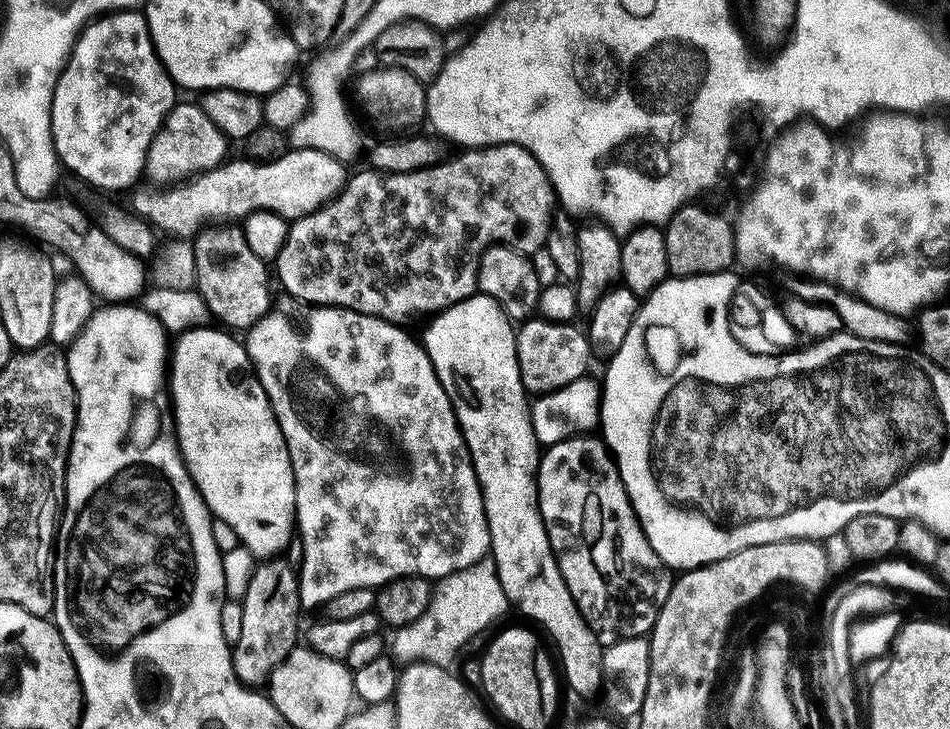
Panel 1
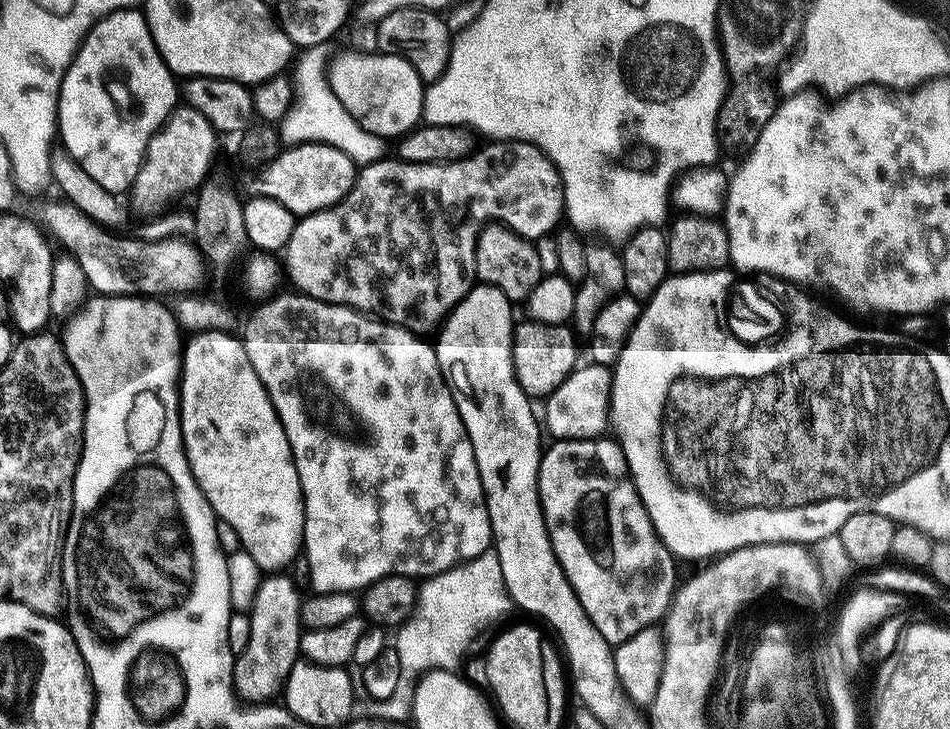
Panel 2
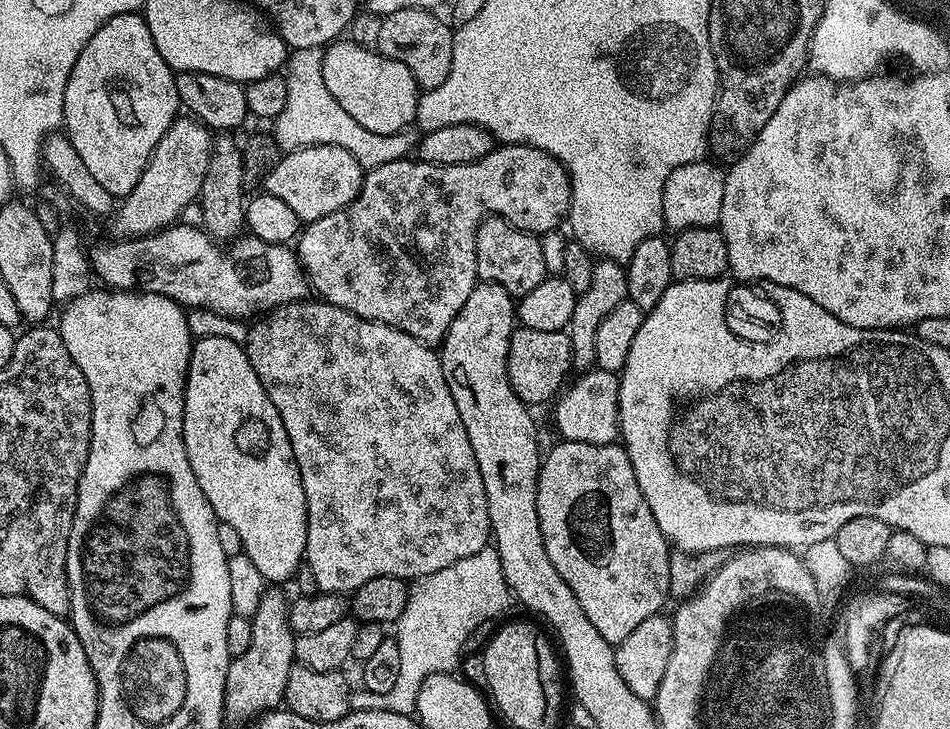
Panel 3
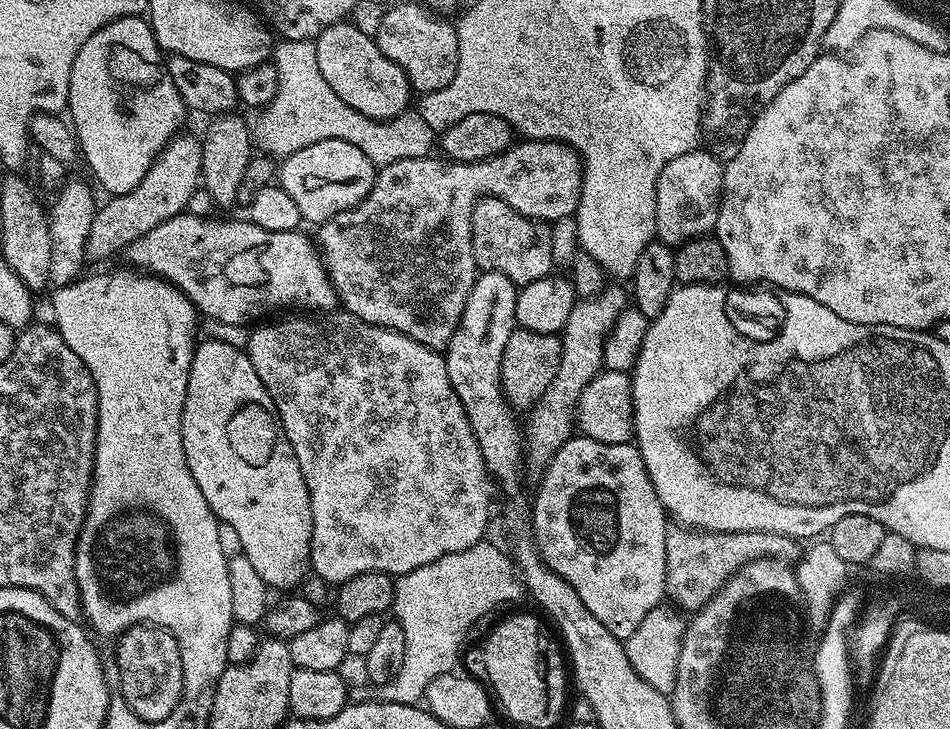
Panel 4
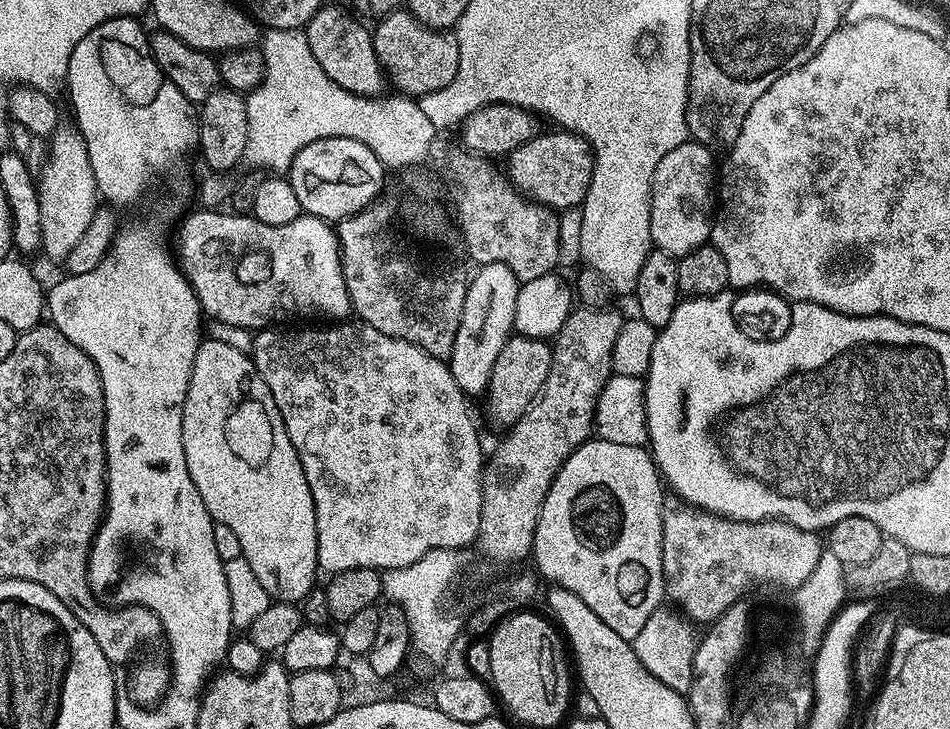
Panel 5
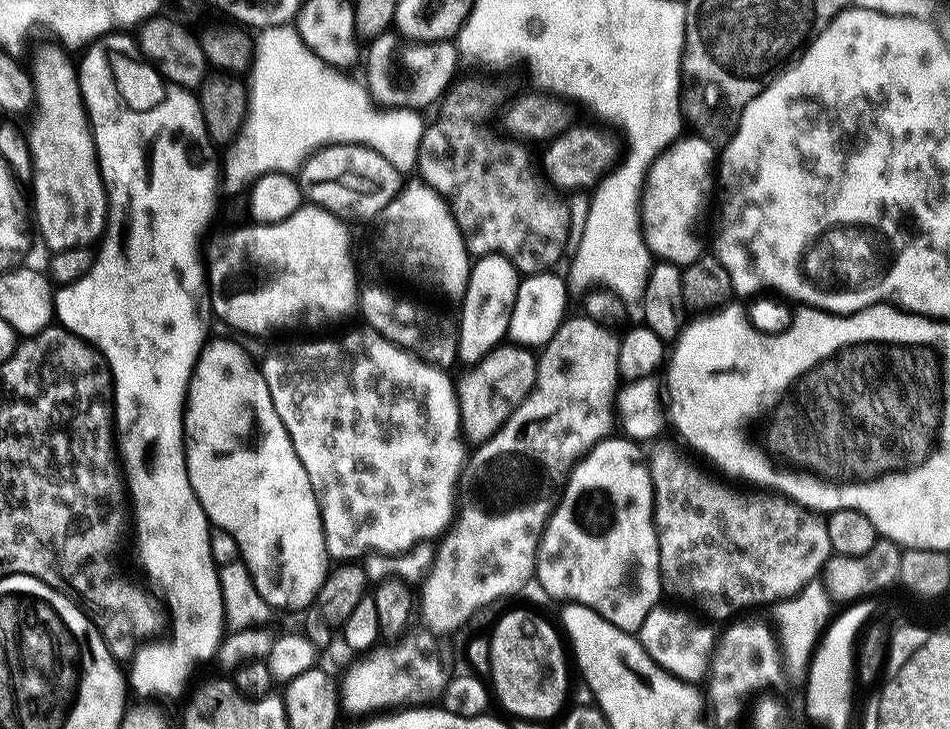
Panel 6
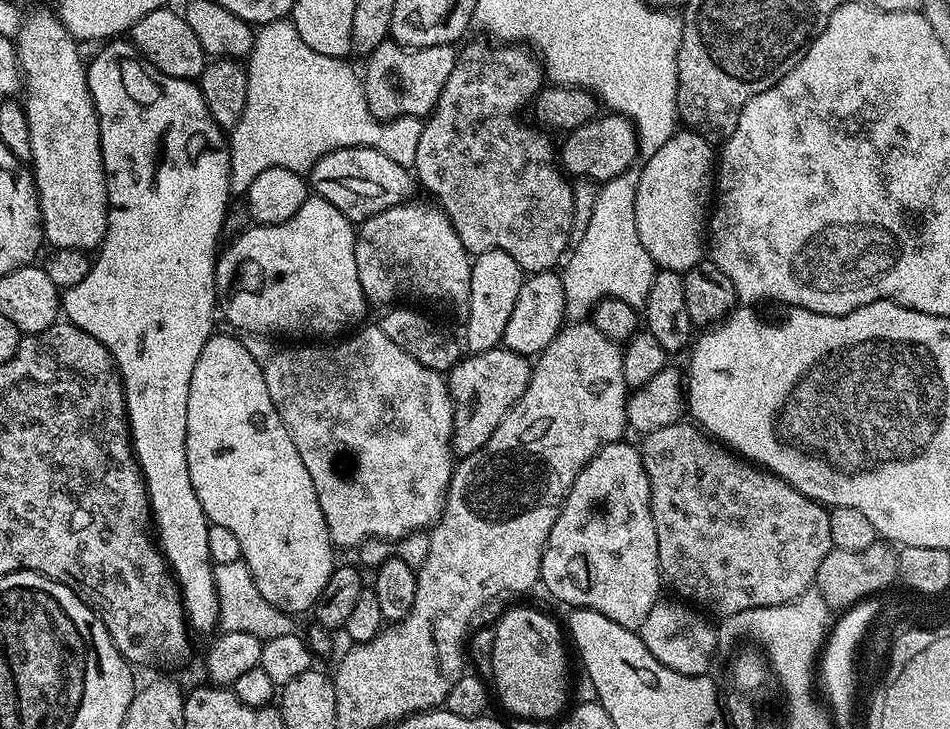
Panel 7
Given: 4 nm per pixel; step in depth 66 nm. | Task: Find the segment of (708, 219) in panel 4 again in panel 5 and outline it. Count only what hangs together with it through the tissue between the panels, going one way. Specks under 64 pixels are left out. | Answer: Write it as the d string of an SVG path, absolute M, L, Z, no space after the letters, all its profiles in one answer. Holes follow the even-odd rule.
M685 142L670 150L662 162L658 162L652 179L652 209L650 230L653 245L667 256L688 256L695 248L706 244L712 236L714 208L700 204L704 196L714 192L713 153L695 142Z

